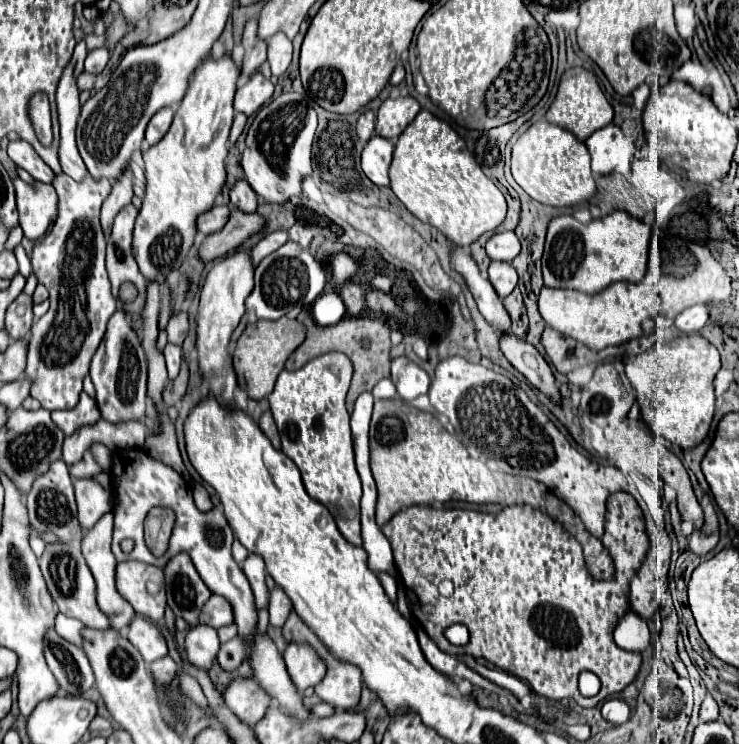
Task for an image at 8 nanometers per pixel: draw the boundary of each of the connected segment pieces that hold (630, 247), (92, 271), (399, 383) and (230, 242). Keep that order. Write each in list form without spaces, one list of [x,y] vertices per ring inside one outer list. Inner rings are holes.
[[[614,211],[602,219],[580,223],[572,215],[554,217],[548,225],[542,257],[544,285],[552,289],[576,289],[588,295],[604,291],[616,281],[638,283],[648,269],[650,225],[626,211]]]
[[[60,173],[54,179],[54,189],[58,195],[58,217],[48,229],[48,233],[38,239],[32,247],[30,261],[34,275],[40,283],[44,283],[50,291],[50,309],[32,325],[28,337],[28,353],[26,353],[26,369],[24,379],[30,379],[30,395],[40,401],[40,405],[48,411],[52,409],[74,409],[78,405],[82,393],[82,381],[90,369],[90,357],[96,353],[106,323],[116,311],[116,299],[110,291],[110,281],[104,265],[104,249],[106,237],[100,225],[100,205],[110,193],[110,181],[106,178],[93,179],[87,175],[82,181],[74,181],[68,175]]]
[[[396,357],[392,361],[390,379],[396,385],[396,391],[404,401],[412,401],[418,395],[428,393],[428,389],[430,389],[428,373],[406,357]]]
[[[236,207],[230,209],[230,219],[224,225],[222,231],[208,235],[202,245],[198,247],[198,257],[202,263],[208,263],[212,259],[224,257],[230,251],[234,251],[238,245],[242,245],[252,233],[260,231],[264,227],[264,219],[258,213],[244,213]]]

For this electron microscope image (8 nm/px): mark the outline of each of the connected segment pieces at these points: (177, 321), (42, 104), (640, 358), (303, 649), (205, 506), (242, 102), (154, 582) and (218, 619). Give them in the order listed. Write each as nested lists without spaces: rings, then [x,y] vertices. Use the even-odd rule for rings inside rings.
[[[180,311],[180,313],[174,313],[168,321],[168,341],[174,343],[174,345],[182,345],[184,337],[188,335],[188,313],[186,311]]]
[[[36,93],[30,99],[28,115],[32,117],[34,133],[38,135],[38,141],[44,145],[52,143],[52,127],[50,127],[50,105],[46,93]]]
[[[680,335],[668,343],[656,343],[648,351],[626,359],[626,377],[632,383],[636,393],[636,401],[640,405],[642,419],[652,427],[652,431],[666,441],[680,445],[682,449],[696,447],[708,435],[712,417],[714,417],[714,375],[720,369],[720,355],[718,349],[706,341],[702,335]]]
[[[288,643],[284,651],[288,673],[300,691],[318,685],[326,675],[326,661],[308,643]]]
[[[200,483],[194,485],[194,503],[196,503],[196,507],[198,507],[200,511],[204,511],[204,513],[214,509],[212,503],[210,503],[210,497],[208,497],[208,493],[206,493],[206,489],[204,489]]]
[[[256,73],[246,85],[242,85],[236,91],[234,97],[234,109],[244,113],[244,115],[252,115],[256,113],[264,103],[270,101],[274,93],[274,85],[270,83],[270,79],[266,79],[264,75]]]
[[[120,561],[116,565],[116,589],[138,613],[162,621],[166,589],[160,567],[140,561]]]
[[[212,595],[200,611],[200,625],[210,625],[214,629],[230,625],[232,619],[234,617],[230,615],[230,603],[218,595]]]

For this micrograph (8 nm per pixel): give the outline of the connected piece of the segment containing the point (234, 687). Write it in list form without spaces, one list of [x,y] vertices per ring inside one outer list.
[[[234,677],[224,687],[224,701],[234,715],[238,715],[246,725],[254,725],[258,717],[272,703],[268,693],[250,677]]]

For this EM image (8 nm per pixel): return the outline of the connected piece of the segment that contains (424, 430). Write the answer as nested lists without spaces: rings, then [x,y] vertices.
[[[386,399],[386,401],[376,401],[374,403],[374,411],[372,411],[372,421],[370,421],[370,469],[378,487],[378,501],[376,501],[376,523],[382,527],[384,523],[390,521],[390,517],[394,517],[394,513],[398,513],[404,507],[412,507],[412,505],[431,505],[434,501],[470,501],[470,503],[500,503],[502,507],[508,505],[530,505],[534,509],[540,509],[542,513],[546,513],[552,521],[560,523],[568,533],[572,533],[580,545],[584,547],[584,559],[586,559],[586,567],[590,571],[590,575],[598,581],[606,581],[614,575],[614,561],[610,557],[610,553],[606,551],[606,547],[602,545],[600,539],[596,539],[594,535],[586,533],[584,525],[578,521],[578,517],[574,517],[574,513],[570,513],[570,507],[558,499],[554,493],[550,493],[550,489],[534,479],[528,477],[518,477],[518,475],[508,475],[502,471],[490,471],[486,467],[486,463],[482,463],[480,459],[474,459],[468,455],[466,447],[454,437],[450,435],[442,423],[426,411],[418,411],[416,407],[404,403],[402,399]]]

